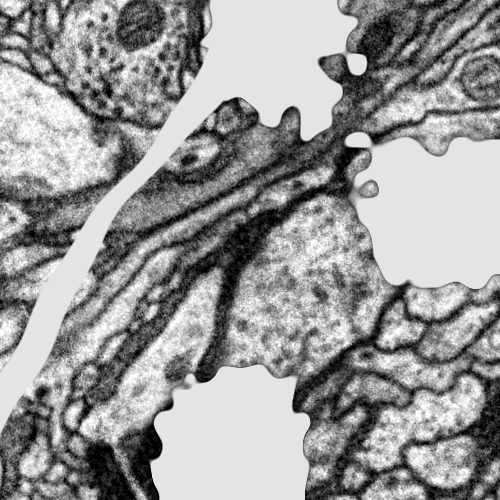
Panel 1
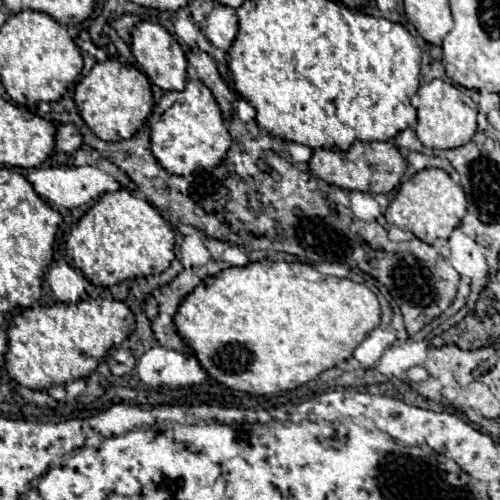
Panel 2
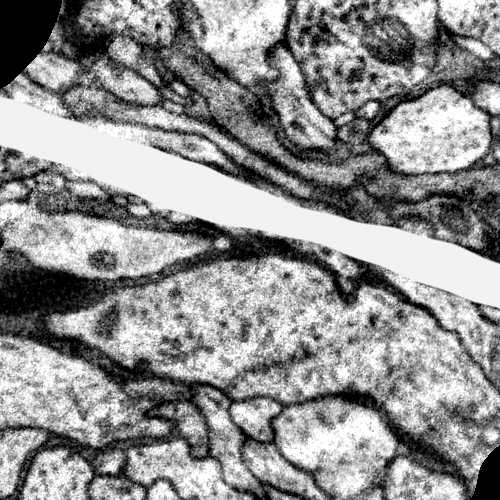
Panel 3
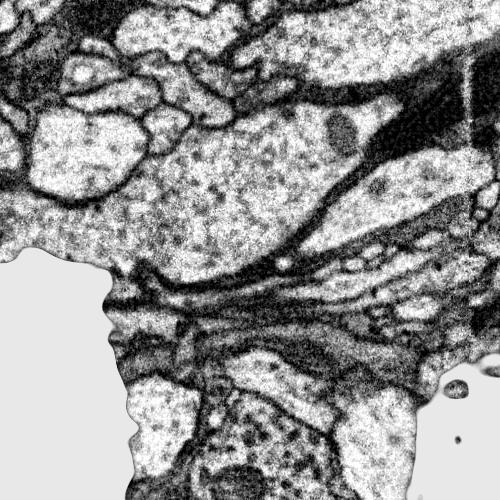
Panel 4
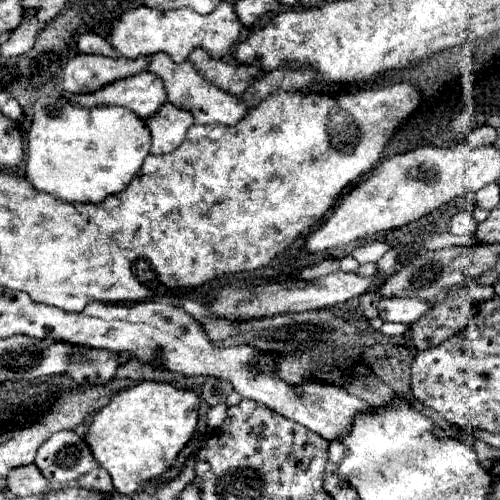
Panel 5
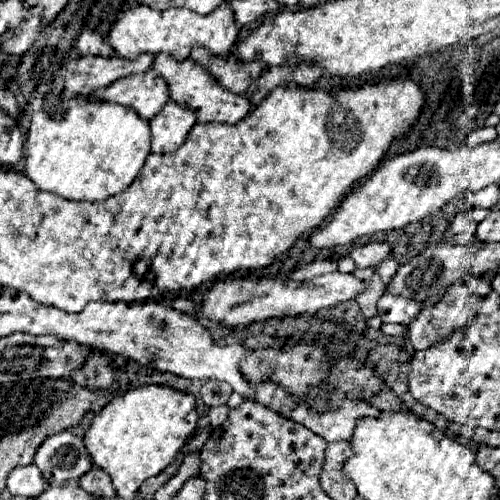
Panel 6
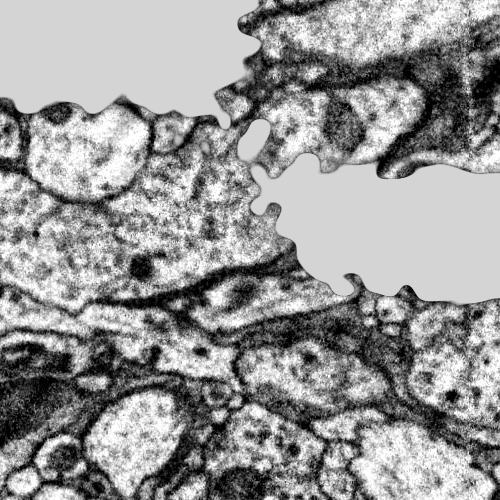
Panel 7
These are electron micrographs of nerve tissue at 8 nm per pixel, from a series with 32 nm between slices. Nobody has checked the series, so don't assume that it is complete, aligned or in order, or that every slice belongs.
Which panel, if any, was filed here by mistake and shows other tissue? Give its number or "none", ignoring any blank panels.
2

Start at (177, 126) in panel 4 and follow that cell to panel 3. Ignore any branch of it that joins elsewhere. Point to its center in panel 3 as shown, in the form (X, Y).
(252, 417)

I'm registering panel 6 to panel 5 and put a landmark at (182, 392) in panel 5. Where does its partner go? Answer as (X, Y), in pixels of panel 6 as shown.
(182, 392)

